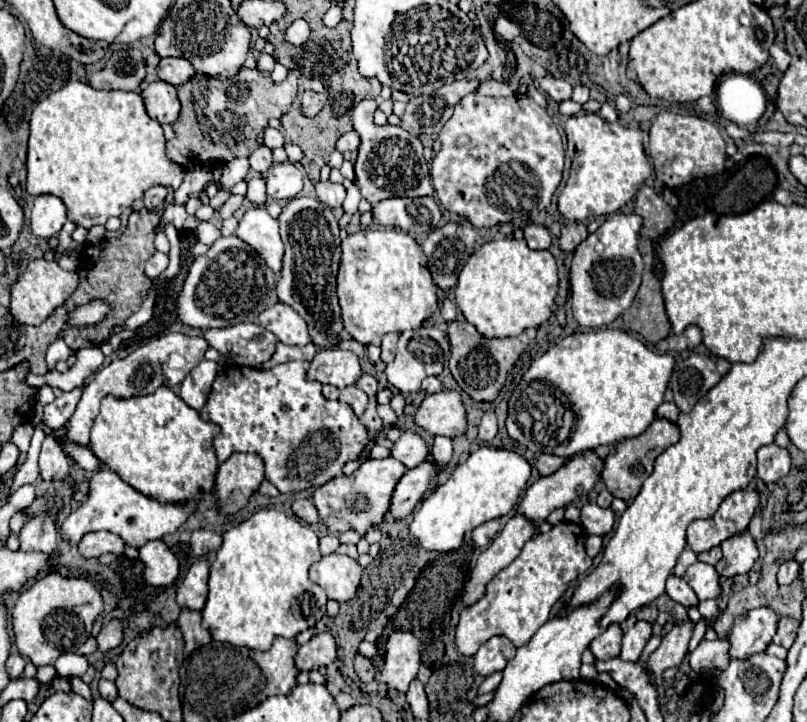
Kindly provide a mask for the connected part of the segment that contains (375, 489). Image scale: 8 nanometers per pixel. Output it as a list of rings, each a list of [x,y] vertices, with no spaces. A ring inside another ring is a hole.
[[[393,457],[367,459],[349,477],[341,475],[341,477],[327,481],[325,485],[317,487],[313,493],[313,503],[319,511],[321,521],[327,525],[329,531],[343,533],[347,529],[355,529],[357,533],[363,535],[367,531],[367,527],[383,521],[383,517],[389,509],[391,493],[405,471],[407,471],[405,465]]]

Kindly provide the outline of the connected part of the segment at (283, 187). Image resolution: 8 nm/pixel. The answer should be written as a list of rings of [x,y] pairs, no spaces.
[[[275,163],[267,173],[267,195],[271,199],[293,199],[303,189],[303,171],[293,163]]]

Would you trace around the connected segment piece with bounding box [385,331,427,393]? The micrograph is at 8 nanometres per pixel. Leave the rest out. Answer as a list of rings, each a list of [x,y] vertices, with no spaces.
[[[415,331],[401,333],[395,361],[391,365],[387,365],[387,369],[385,369],[389,383],[393,387],[401,389],[401,393],[417,393],[417,389],[421,387],[421,381],[427,377],[425,363],[407,349],[407,343],[413,335],[415,335]]]

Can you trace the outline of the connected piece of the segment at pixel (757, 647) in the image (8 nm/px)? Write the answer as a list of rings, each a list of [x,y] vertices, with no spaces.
[[[769,607],[751,609],[751,613],[735,619],[733,631],[729,635],[731,641],[731,657],[745,659],[753,653],[765,651],[777,631],[779,615]]]

